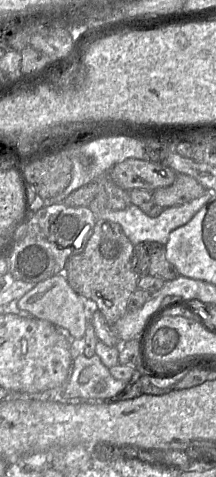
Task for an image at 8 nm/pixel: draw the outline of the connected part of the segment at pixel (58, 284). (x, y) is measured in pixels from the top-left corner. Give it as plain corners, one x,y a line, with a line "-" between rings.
63,273
38,282
18,300
17,306
32,316
65,330
76,340
82,339
85,335
88,325
87,309
82,301
82,296
70,286

